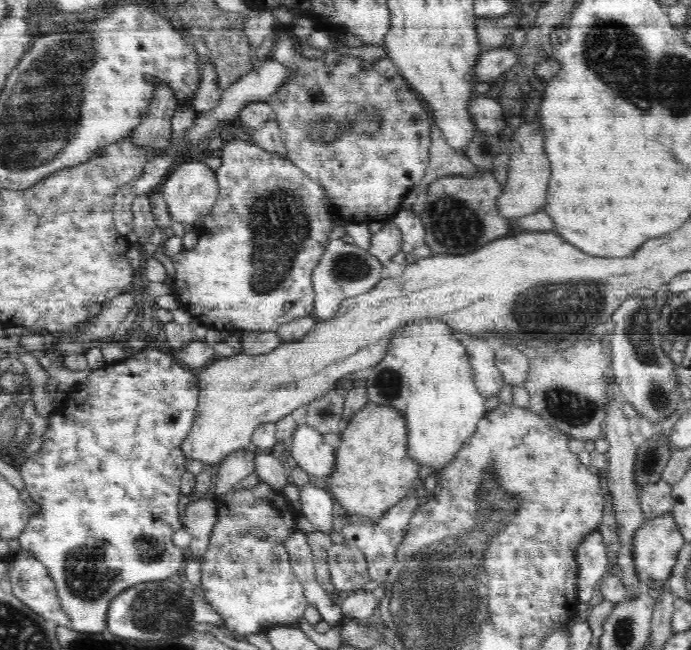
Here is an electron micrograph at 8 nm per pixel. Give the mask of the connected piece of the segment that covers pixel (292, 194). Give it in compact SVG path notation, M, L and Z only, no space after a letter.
M235 139L224 142L219 153L221 166L215 170L215 177L219 186L218 196L210 214L202 217L202 226L198 228L198 243L194 248L186 249L172 258L175 268L175 280L172 282L173 295L181 306L190 312L193 320L205 325L207 329L220 331L220 333L227 330L277 332L280 326L290 322L290 320L313 314L314 289L311 274L330 242L328 235L334 227L332 211L329 206L328 210L324 206L327 202L323 188L315 182L312 184L310 179L306 178L304 171L294 166L290 159L268 152L256 144Z

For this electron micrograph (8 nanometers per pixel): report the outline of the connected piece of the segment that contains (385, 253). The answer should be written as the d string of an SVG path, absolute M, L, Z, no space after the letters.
M390 218L378 232L372 235L368 252L375 256L380 264L386 266L391 258L399 252L402 237L400 227Z

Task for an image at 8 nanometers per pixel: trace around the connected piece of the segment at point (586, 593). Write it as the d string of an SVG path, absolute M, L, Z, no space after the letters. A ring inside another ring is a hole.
M592 531L577 548L578 574L576 586L578 600L582 604L592 600L601 580L611 571L607 567L607 546L603 545L602 539L601 532Z

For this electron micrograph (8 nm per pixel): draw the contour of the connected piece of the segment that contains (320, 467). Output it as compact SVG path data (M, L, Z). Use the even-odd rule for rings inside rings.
M298 425L290 440L289 450L298 466L318 482L334 472L335 450L322 441L322 435L308 425Z

